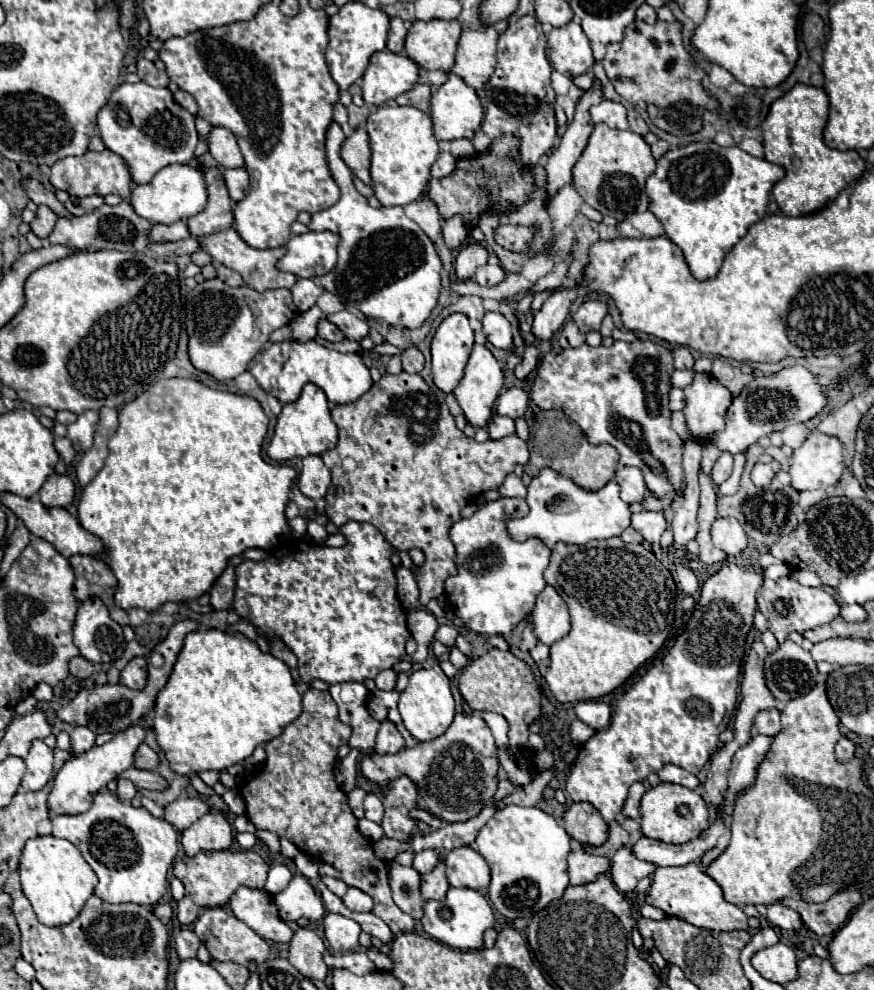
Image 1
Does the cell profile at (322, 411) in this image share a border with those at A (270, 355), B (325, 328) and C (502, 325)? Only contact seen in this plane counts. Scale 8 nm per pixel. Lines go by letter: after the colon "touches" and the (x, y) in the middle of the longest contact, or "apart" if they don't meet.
A: touches (314, 385)
B: apart
C: apart

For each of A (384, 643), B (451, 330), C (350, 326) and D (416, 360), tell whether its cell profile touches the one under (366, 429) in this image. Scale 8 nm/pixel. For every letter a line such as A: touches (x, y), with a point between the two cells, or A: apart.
A: touches (374, 527)
B: touches (441, 390)
C: apart
D: touches (410, 373)

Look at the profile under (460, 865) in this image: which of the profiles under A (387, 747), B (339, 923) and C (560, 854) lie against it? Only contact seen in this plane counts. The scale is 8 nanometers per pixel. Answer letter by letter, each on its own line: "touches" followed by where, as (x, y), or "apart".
A: apart
B: apart
C: touches (486, 863)

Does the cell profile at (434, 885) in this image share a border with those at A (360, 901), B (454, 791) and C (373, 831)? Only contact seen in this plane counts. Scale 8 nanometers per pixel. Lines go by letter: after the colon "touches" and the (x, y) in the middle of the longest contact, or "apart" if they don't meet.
A: apart
B: apart
C: apart

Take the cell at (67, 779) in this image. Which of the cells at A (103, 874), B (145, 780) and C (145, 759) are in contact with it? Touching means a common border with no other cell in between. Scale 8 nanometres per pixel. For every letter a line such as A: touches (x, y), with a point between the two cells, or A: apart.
A: touches (79, 813)
B: touches (123, 771)
C: touches (134, 753)

